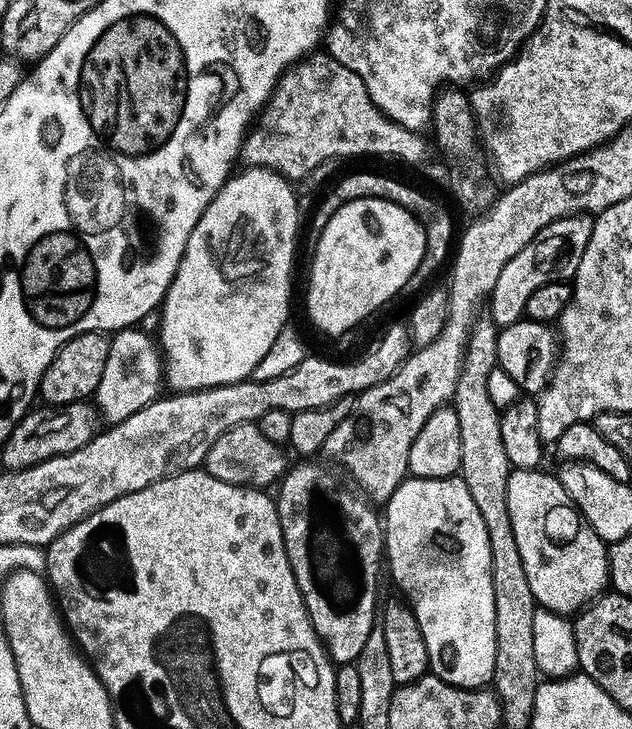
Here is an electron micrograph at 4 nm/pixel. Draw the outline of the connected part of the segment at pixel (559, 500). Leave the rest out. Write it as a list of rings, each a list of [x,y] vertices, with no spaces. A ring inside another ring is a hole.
[[[544,470],[513,471],[509,478],[509,508],[527,581],[541,609],[568,618],[609,591],[609,545],[576,511],[559,475],[547,476]]]

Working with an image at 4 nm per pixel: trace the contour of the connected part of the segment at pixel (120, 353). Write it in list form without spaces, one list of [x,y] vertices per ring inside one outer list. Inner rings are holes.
[[[125,330],[115,333],[110,350],[110,362],[106,362],[106,374],[102,378],[102,386],[98,386],[94,397],[101,417],[112,426],[126,422],[126,418],[138,414],[138,410],[142,410],[161,399],[162,391],[160,392],[160,387],[163,389],[166,384],[166,364],[162,359],[161,349],[153,337],[151,340],[146,333],[140,331]]]

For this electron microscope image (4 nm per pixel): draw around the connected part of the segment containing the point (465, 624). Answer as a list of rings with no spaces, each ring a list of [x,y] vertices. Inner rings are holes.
[[[409,478],[386,506],[386,568],[418,618],[431,675],[455,688],[484,690],[495,678],[496,632],[490,535],[470,490],[459,479]]]

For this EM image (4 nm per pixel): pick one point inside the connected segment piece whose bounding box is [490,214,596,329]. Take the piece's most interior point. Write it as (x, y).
(553, 258)

